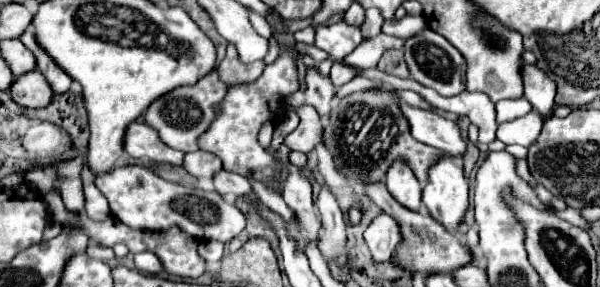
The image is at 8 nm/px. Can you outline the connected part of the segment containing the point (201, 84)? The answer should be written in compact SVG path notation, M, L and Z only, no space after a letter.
M212 71L210 75L202 77L198 83L194 85L186 85L186 87L176 87L174 91L162 95L162 99L156 99L144 113L144 121L146 125L154 127L160 135L160 139L168 145L174 147L178 151L198 151L198 135L202 135L202 131L206 131L206 127L210 127L214 115L218 115L216 105L226 97L226 91L230 89L230 85L222 83L222 79L218 79L218 73Z

